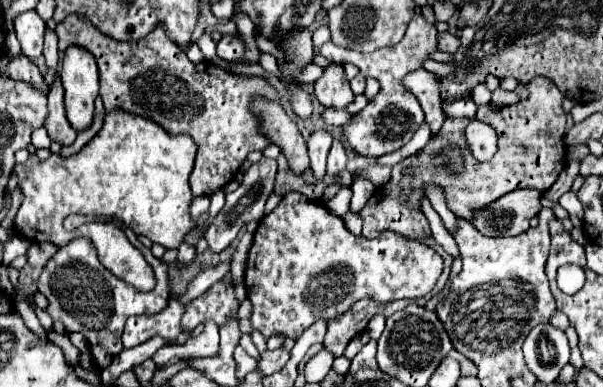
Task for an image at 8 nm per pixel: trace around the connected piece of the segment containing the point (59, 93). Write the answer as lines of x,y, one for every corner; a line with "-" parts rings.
59,75
51,83
47,97
49,97
49,115
45,119
45,127
49,131
49,137
63,145
71,145
77,137
77,131
71,129
71,123
67,121
67,115
65,115
65,93
63,93

